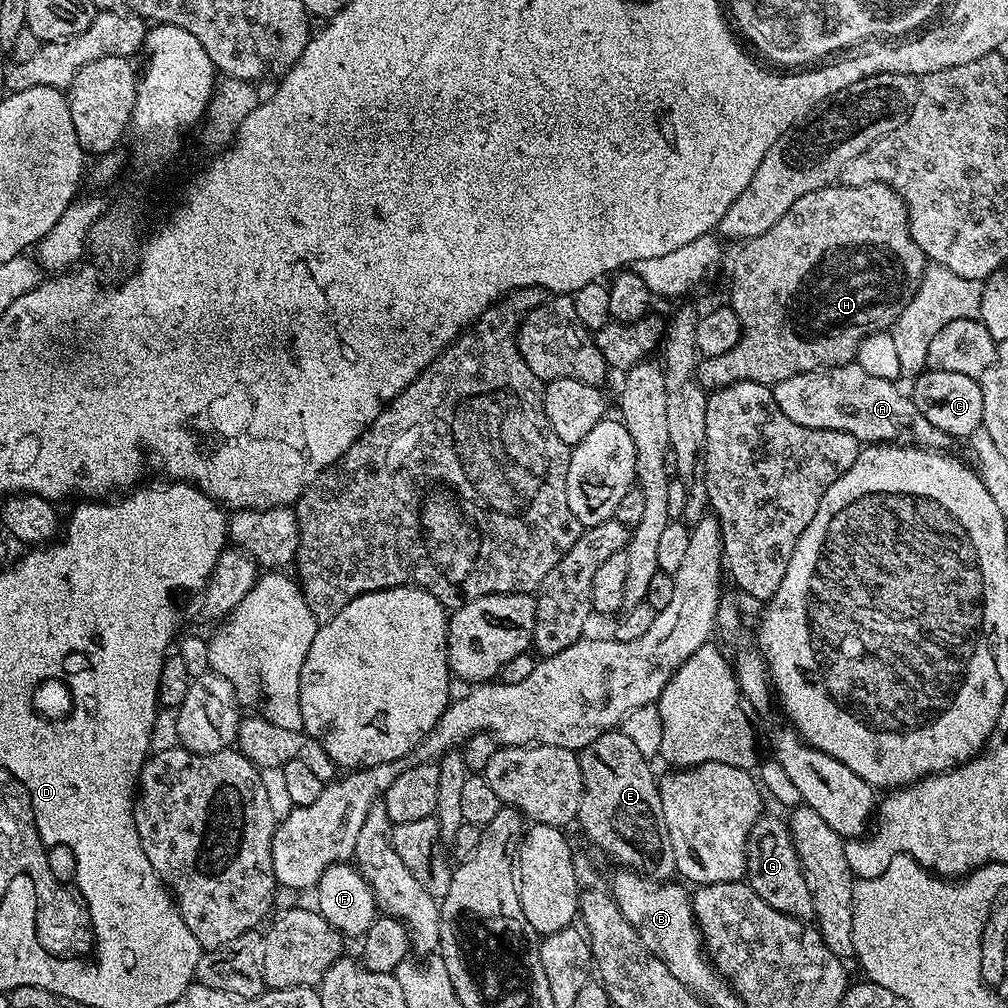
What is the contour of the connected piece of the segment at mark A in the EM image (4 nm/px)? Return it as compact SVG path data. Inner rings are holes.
M858 363L840 364L836 368L817 368L814 372L803 372L792 376L789 380L778 382L772 388L772 397L778 402L780 409L785 412L792 422L798 422L807 428L829 428L842 430L846 434L854 434L865 445L880 446L885 442L911 442L925 450L940 450L944 443L949 443L950 437L938 430L938 426L930 426L918 410L916 401L907 391L904 392L896 385L895 379L887 376L866 374Z

